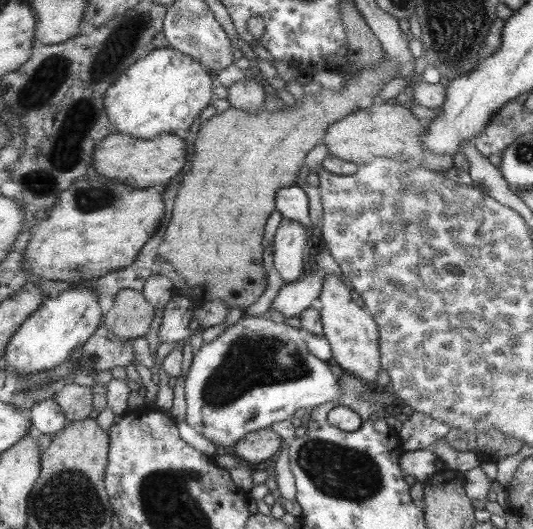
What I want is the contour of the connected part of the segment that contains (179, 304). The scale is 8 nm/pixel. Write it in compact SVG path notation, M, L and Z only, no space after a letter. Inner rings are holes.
M180 294L173 295L163 306L163 315L156 338L158 342L176 342L190 333L192 302Z

